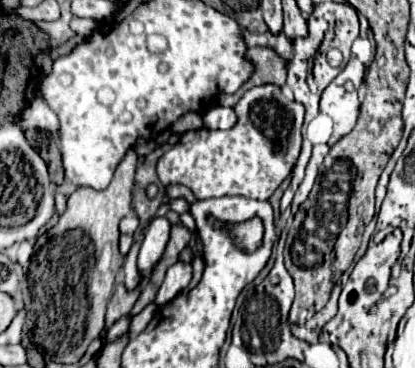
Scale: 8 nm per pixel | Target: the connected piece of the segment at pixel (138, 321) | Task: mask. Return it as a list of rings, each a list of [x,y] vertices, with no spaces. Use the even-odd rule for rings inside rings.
[[[149,304],[143,312],[139,312],[139,314],[133,318],[131,328],[129,328],[129,340],[131,340],[131,338],[137,338],[137,336],[145,330],[145,326],[147,326],[147,322],[153,318],[155,310],[157,310],[157,304]]]

